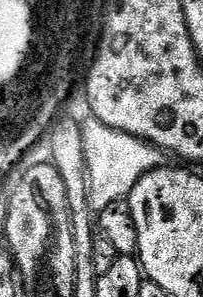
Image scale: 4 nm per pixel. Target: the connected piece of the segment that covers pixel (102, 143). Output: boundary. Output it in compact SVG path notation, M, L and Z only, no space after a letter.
M94 120L88 122L82 127L84 160L87 165L87 192L92 211L98 212L110 202L126 199L137 180L141 180L143 174L148 174L160 165L161 154L144 139L120 130L110 130Z

